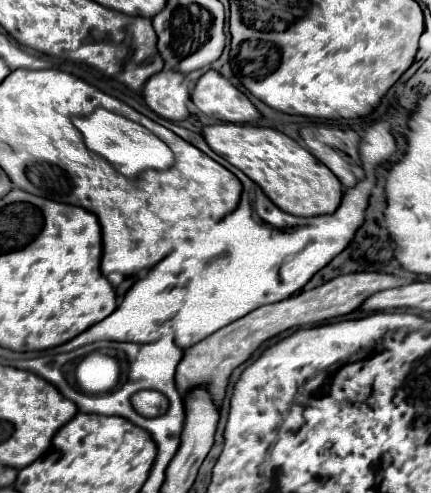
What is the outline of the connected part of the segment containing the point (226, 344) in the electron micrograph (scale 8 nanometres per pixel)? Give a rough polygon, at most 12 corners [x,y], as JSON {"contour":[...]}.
{"contour":[[347,273],[247,313],[187,349],[185,395],[221,405],[231,371],[263,341],[359,309],[415,279]]}

